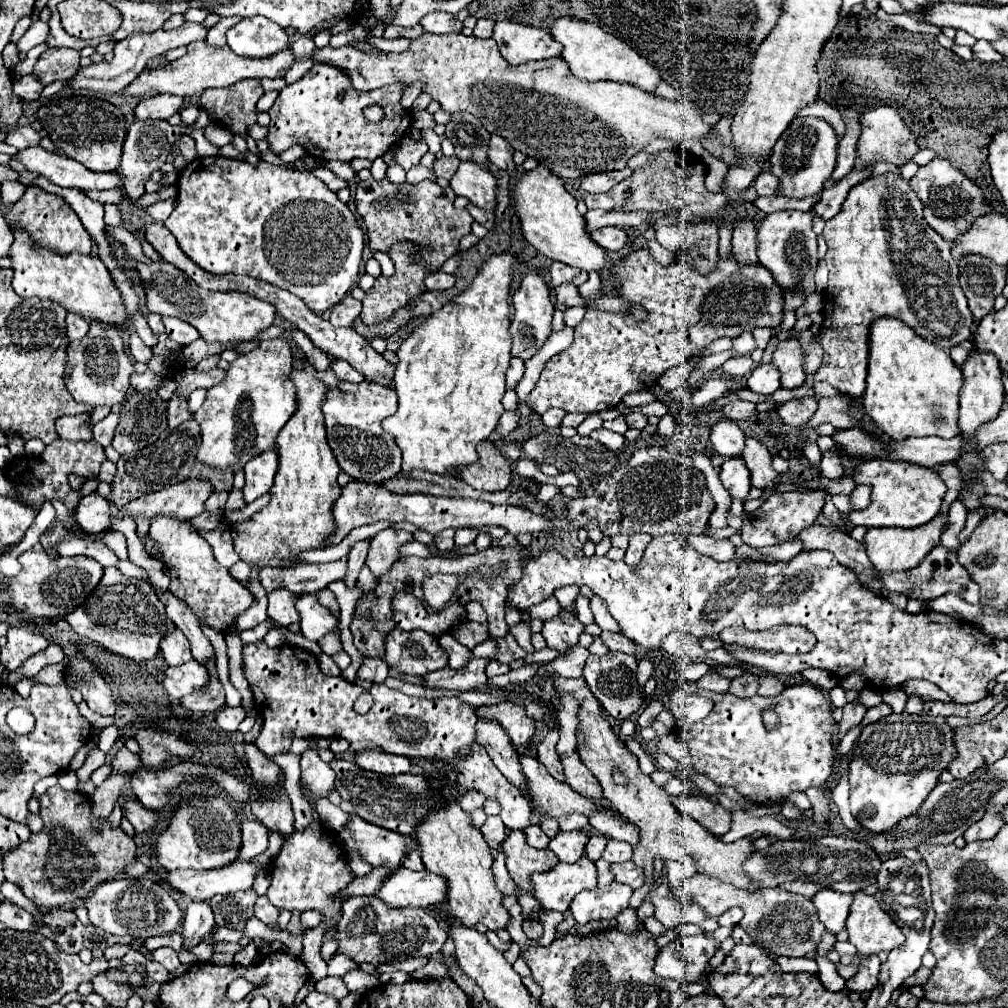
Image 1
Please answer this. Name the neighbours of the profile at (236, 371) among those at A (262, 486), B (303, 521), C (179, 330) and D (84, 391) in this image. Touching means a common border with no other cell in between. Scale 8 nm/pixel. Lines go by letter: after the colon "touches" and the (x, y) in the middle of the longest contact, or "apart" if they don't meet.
A: touches (258, 455)
B: touches (296, 408)
C: apart
D: apart

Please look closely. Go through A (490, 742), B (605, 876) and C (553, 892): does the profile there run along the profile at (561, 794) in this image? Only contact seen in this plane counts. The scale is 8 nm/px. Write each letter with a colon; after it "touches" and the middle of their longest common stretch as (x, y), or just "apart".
A: touches (522, 772)
B: apart
C: apart

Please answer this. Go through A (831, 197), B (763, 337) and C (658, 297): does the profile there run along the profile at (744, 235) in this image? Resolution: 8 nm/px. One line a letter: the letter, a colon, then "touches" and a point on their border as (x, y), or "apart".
A: apart
B: apart
C: touches (740, 262)

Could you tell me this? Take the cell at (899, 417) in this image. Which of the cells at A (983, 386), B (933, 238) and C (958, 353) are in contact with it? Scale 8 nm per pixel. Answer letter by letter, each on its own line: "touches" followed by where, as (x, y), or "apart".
A: touches (963, 379)
B: touches (909, 328)
C: touches (953, 360)

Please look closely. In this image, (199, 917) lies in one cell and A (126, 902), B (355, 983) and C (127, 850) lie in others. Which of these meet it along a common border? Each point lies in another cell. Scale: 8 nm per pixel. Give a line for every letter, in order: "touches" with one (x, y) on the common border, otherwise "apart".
A: touches (182, 920)
B: apart
C: apart

